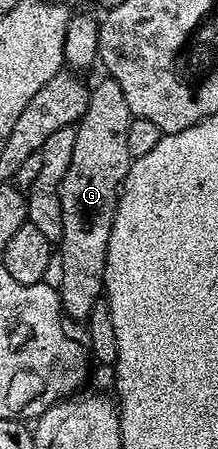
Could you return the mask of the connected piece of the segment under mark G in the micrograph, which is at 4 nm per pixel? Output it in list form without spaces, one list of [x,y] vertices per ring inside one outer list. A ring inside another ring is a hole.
[[[103,78],[99,85],[90,89],[91,97],[85,106],[85,114],[74,125],[77,142],[73,145],[73,158],[69,161],[69,170],[61,182],[61,238],[57,245],[57,258],[61,262],[59,275],[59,306],[68,321],[85,322],[91,316],[93,306],[101,303],[104,295],[105,258],[109,250],[109,234],[113,230],[113,218],[119,201],[119,190],[131,165],[133,157],[129,154],[127,139],[129,126],[133,119],[129,102],[125,102],[125,93],[117,82]]]

